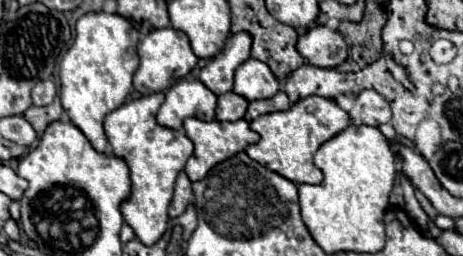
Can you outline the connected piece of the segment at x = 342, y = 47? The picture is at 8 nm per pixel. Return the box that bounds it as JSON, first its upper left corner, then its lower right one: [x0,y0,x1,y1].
[297,26,349,68]

